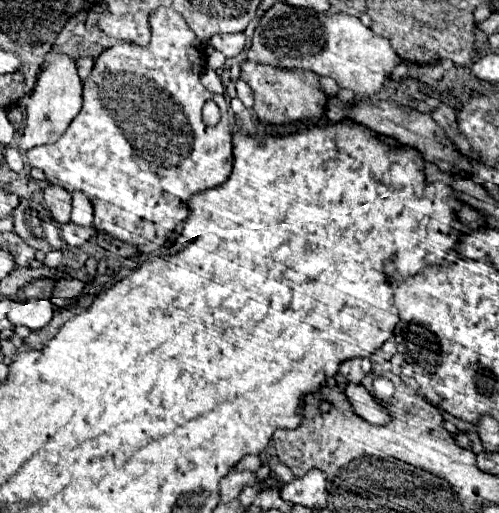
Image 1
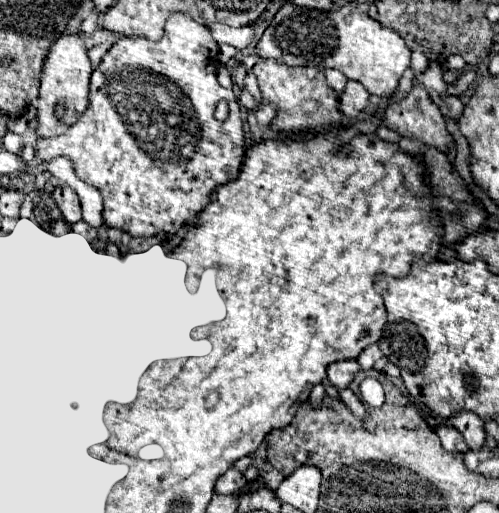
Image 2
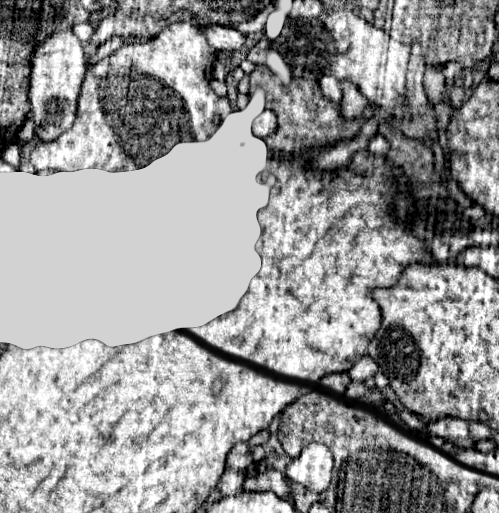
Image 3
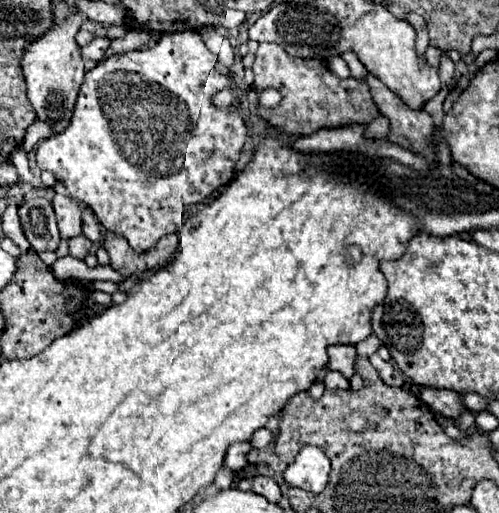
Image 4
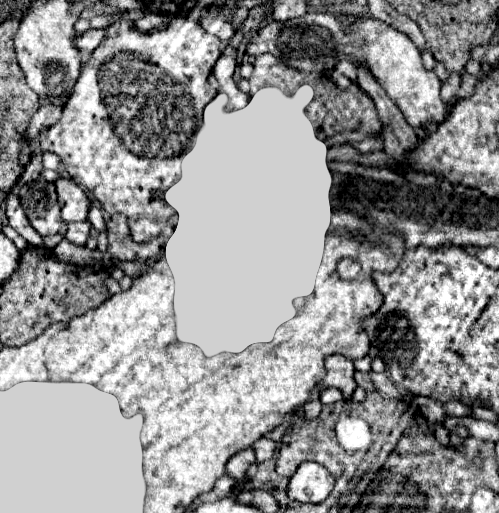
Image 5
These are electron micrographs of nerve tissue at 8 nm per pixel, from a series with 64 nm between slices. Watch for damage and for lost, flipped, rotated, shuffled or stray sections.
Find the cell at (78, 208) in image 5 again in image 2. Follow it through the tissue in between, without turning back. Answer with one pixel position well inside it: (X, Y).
(65, 196)

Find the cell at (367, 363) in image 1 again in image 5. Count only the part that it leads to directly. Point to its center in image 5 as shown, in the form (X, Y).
(341, 375)

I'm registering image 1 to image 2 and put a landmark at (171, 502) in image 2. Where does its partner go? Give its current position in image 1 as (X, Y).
(182, 499)

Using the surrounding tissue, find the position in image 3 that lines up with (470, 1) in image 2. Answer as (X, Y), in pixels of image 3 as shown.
(468, 5)

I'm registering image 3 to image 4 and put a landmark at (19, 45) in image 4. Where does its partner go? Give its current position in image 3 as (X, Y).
(17, 39)

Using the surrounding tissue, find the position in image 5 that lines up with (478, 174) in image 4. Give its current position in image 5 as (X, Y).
(476, 188)

